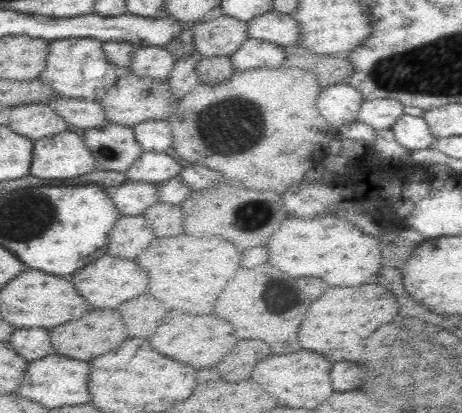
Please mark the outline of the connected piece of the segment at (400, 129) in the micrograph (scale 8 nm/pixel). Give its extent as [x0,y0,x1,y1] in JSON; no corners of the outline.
[393,113,435,150]

